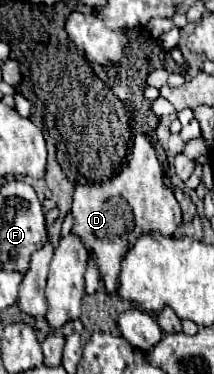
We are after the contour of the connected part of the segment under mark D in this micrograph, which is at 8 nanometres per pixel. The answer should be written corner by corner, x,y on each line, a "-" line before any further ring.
136,134
128,164
118,176
110,178
104,184
76,188
72,212
76,216
72,232
82,238
88,252
94,252
100,266
102,282
106,286
106,292
110,294
112,288
116,288
120,256
124,256
124,252
132,248
136,236
140,236
142,232
160,232
162,236
172,236
182,224
180,204
176,202
172,190
164,184
162,166
156,150
144,134

